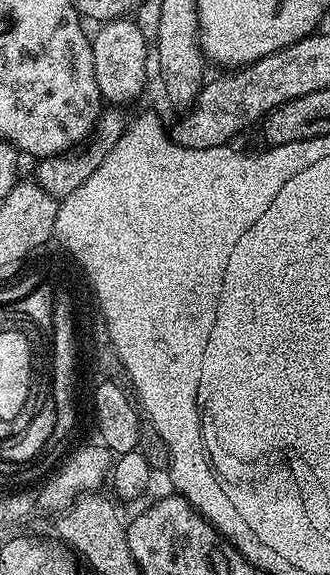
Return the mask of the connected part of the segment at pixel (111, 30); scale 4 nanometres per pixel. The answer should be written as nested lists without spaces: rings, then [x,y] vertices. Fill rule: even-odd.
[[[123,18],[103,23],[98,33],[93,33],[92,70],[98,73],[100,94],[110,106],[127,106],[148,86],[146,67],[152,60],[152,48],[133,19]]]

